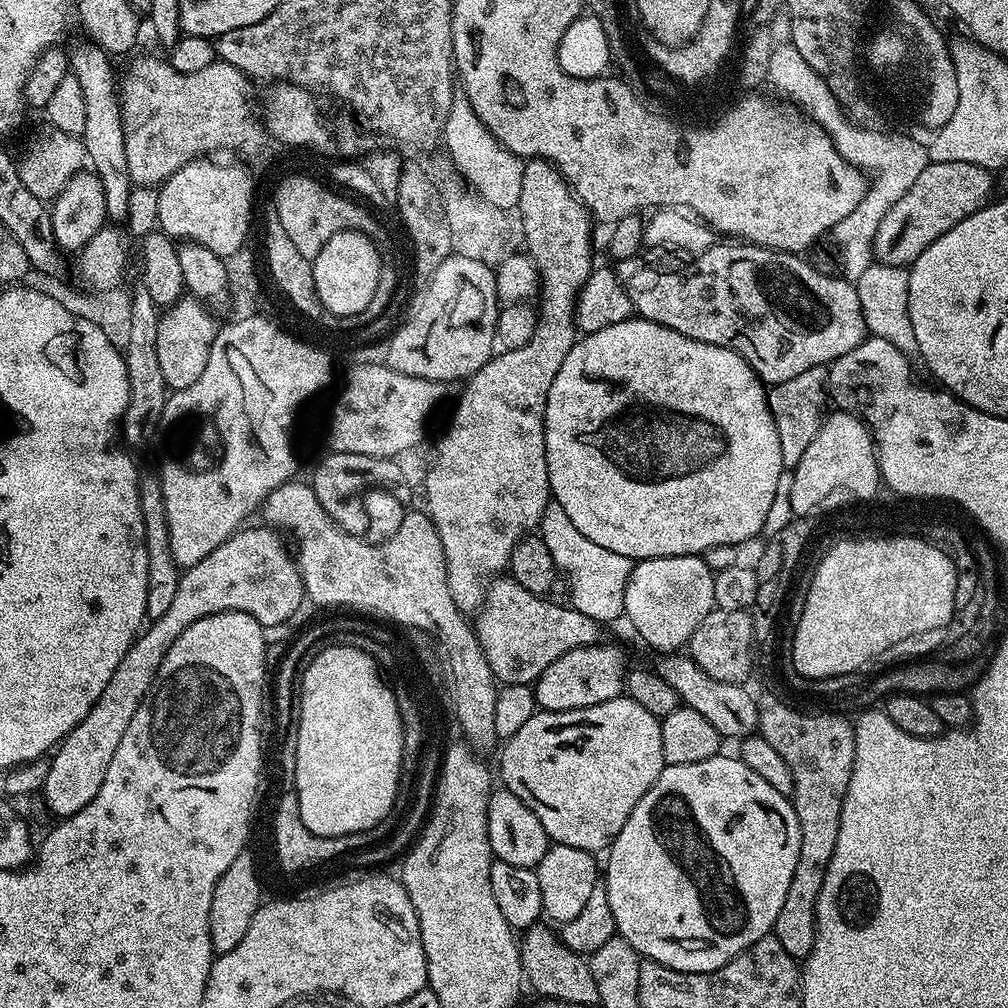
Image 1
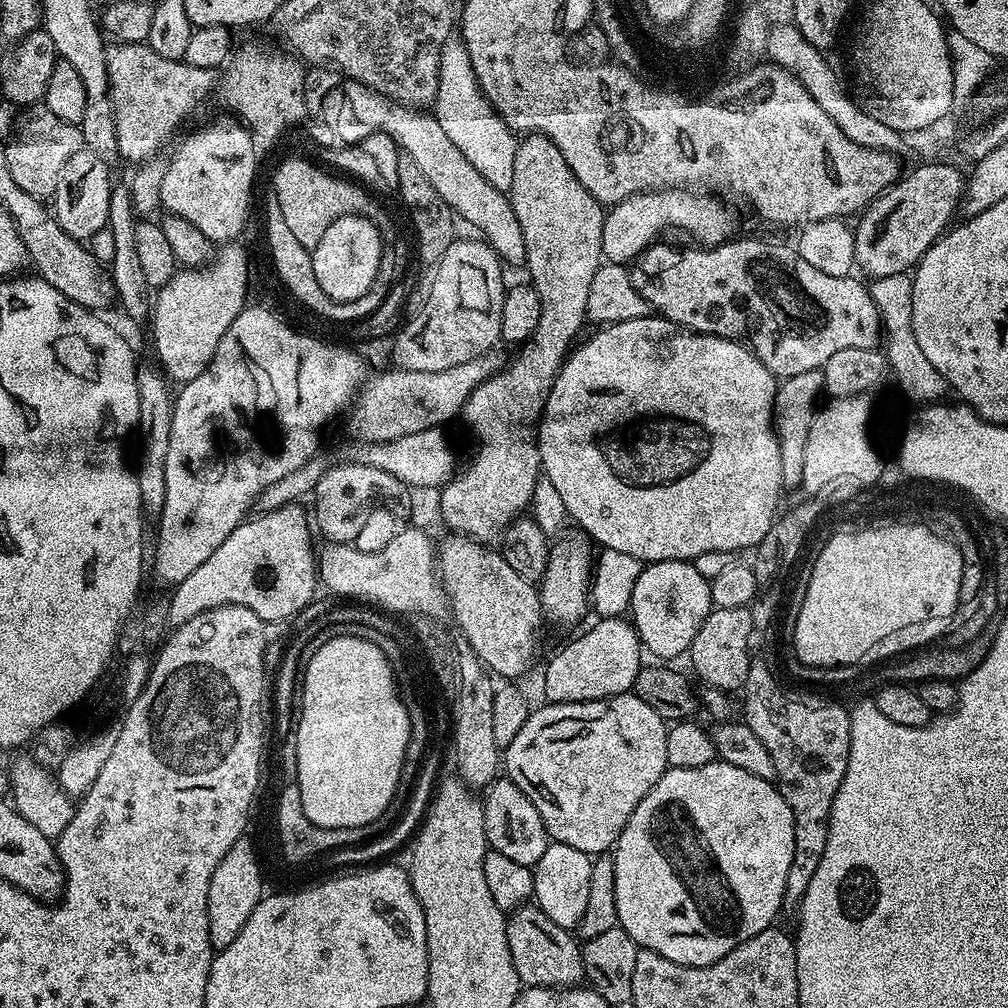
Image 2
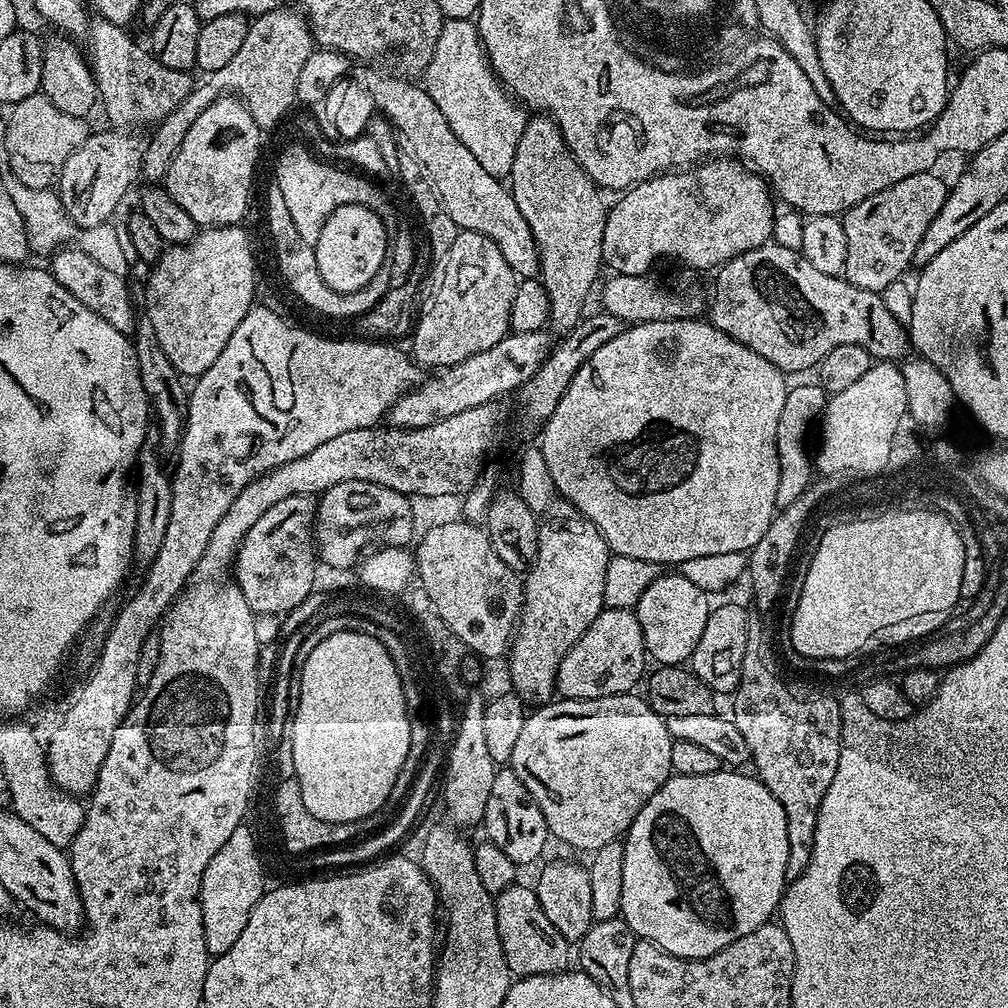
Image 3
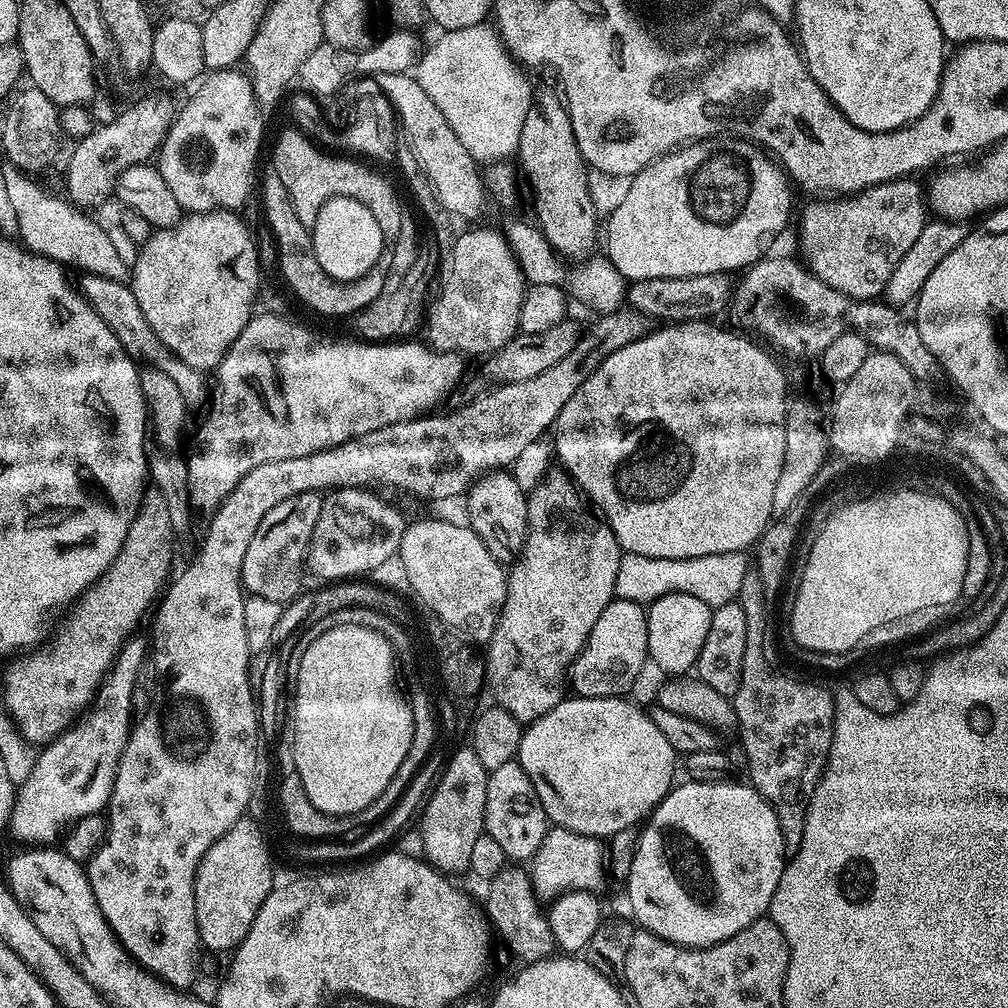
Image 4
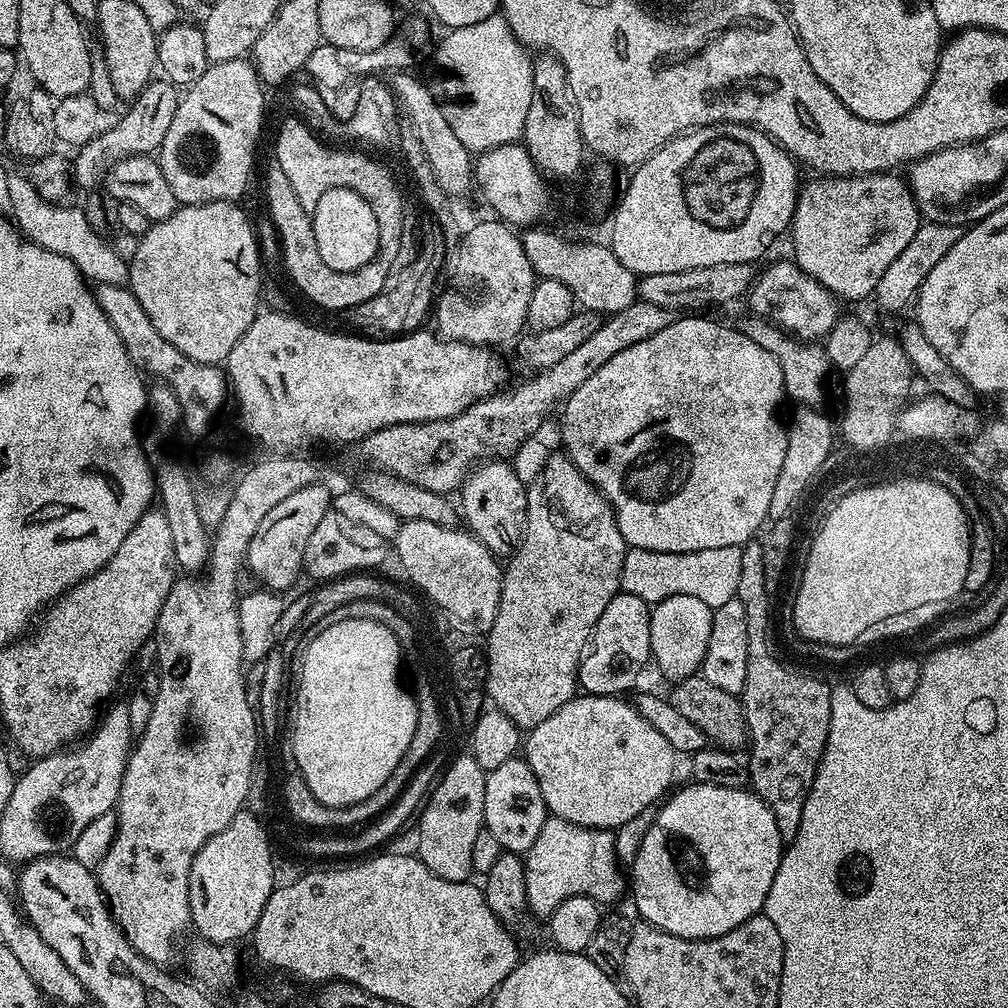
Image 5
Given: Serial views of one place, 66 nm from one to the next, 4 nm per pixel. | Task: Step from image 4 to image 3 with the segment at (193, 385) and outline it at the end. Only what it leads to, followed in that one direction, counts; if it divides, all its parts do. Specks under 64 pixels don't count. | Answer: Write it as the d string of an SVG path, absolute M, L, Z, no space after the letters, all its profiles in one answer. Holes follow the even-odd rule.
M65 246L56 249L51 253L50 271L59 284L66 286L86 310L98 314L98 318L106 318L114 330L128 334L135 329L138 313L132 305L132 294L128 290L128 280L123 276L114 274L113 271L106 270L101 264L94 262L89 254L84 253L75 246Z

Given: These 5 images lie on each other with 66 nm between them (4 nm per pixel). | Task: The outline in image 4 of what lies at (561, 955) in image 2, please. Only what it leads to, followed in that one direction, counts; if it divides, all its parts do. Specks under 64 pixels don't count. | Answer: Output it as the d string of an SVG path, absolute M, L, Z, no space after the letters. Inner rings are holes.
M506 866L492 880L487 881L488 897L484 908L488 911L488 920L496 927L500 940L524 964L533 964L536 960L547 960L557 951L556 939L550 930L550 922L535 883L527 871L520 866Z

